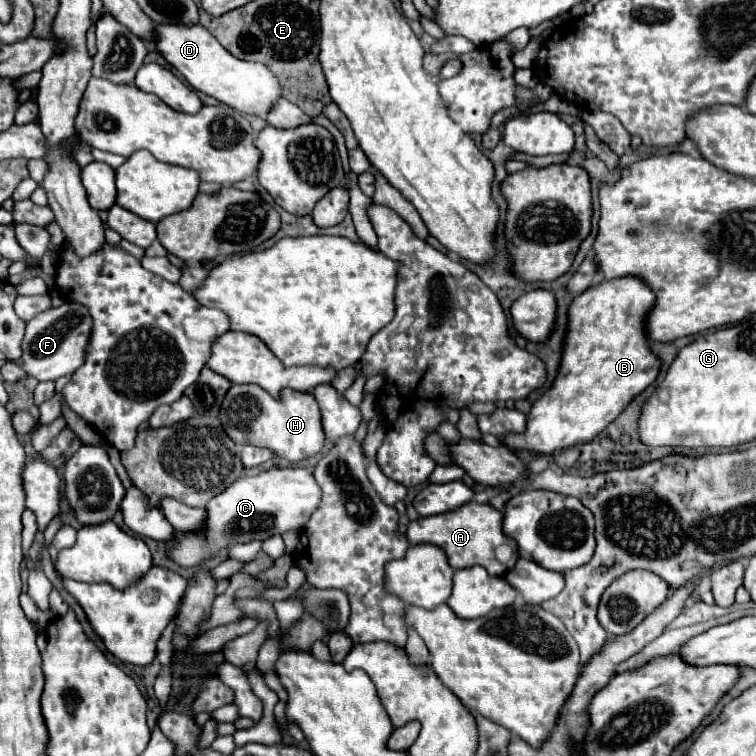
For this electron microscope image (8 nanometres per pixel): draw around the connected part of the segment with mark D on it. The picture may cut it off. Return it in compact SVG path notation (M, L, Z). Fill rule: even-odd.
M156 25L156 43L154 47L164 55L164 59L180 71L180 75L196 89L202 91L220 103L230 105L240 113L266 117L276 105L276 99L282 97L278 77L264 65L256 61L242 61L228 53L216 37L212 37L202 25L184 27L184 25Z

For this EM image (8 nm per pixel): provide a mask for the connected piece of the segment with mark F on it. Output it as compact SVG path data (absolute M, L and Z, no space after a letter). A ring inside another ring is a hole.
M62 303L56 309L48 309L26 323L26 335L22 341L22 361L28 377L38 381L56 381L58 377L72 375L82 363L88 349L88 337L92 331L92 315L84 305Z

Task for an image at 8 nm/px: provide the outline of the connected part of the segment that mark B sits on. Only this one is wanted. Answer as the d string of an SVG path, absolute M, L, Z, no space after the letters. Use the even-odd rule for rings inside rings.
M616 277L592 285L584 293L576 295L568 311L570 331L566 333L560 373L554 385L532 405L524 435L506 435L502 443L510 449L524 447L536 451L538 455L552 455L554 451L592 441L608 423L612 423L624 411L624 407L628 407L628 401L638 397L648 385L656 381L662 367L662 359L650 351L648 335L644 331L644 317L648 317L652 301L652 289L644 287L640 277Z

